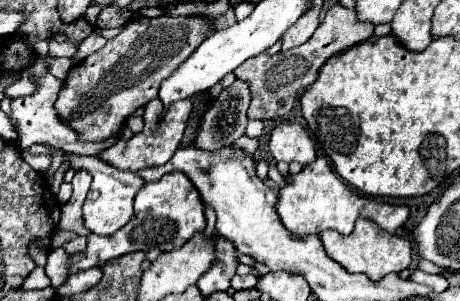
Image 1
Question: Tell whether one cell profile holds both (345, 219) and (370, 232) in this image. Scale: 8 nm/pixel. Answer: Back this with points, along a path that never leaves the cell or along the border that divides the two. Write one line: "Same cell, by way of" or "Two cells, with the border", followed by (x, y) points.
Two cells, with the border (321, 233), (327, 230), (336, 230), (339, 234), (348, 236), (353, 232), (355, 224), (360, 219), (367, 219), (378, 224), (389, 234), (398, 234)

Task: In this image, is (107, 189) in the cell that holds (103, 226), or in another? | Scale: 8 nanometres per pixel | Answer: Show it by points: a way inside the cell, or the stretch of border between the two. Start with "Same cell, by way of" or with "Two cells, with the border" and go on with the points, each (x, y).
Same cell, by way of (105, 209)

